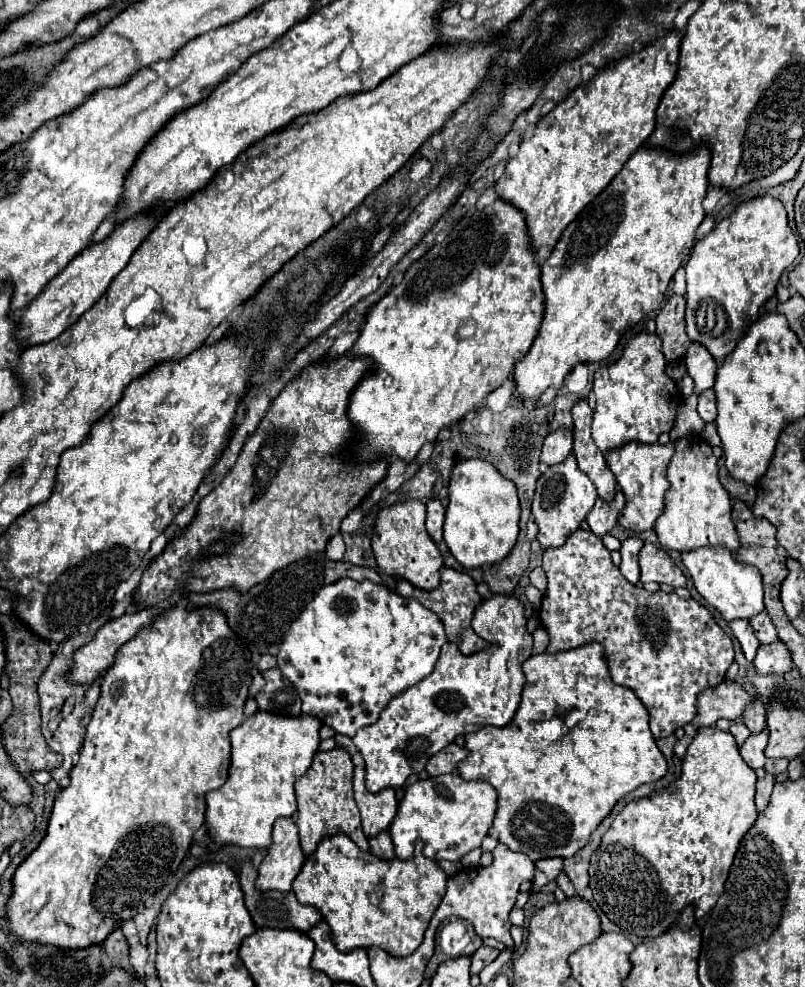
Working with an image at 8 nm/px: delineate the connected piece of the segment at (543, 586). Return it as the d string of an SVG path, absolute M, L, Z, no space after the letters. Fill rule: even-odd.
M539 566L539 568L533 568L531 574L529 574L529 578L531 578L531 584L533 584L541 594L545 594L545 590L547 590L547 576L545 576L543 568L541 568L541 566Z

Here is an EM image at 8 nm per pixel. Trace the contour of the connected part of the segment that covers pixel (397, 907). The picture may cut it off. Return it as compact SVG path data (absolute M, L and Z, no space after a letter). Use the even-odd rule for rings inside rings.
M335 834L331 838L323 838L317 850L305 858L305 864L293 882L293 890L299 902L315 906L321 912L323 920L331 926L333 940L339 950L351 952L355 948L377 946L389 954L407 956L421 944L429 920L445 895L447 882L448 876L441 866L435 860L423 856L421 842L411 860L381 860L371 852L359 850L359 846L355 846L355 842L351 842L351 838L345 834Z

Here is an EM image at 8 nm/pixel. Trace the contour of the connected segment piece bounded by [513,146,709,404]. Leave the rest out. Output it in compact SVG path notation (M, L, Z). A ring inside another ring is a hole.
M641 146L623 166L623 170L613 178L613 182L565 228L563 236L559 238L557 246L553 248L551 256L545 260L545 264L541 266L541 286L543 286L543 296L545 296L545 312L543 312L543 322L539 328L539 334L531 346L531 350L527 352L527 356L523 356L515 368L513 368L513 378L515 378L515 396L519 402L535 402L539 404L541 394L547 388L561 388L565 382L565 376L581 362L599 362L605 360L613 348L617 346L617 342L621 340L621 332L625 334L625 330L629 326L635 326L641 318L645 318L645 312L653 312L657 308L661 308L661 302L665 300L665 290L673 278L673 274L677 272L677 268L683 264L683 260L687 258L689 250L695 246L695 230L701 224L701 220L705 218L705 210L703 210L703 198L707 194L709 182L707 182L707 170L709 170L709 150L707 148L697 148L695 152L687 154L687 156L675 156L675 154L667 154L663 150L649 150L645 146Z

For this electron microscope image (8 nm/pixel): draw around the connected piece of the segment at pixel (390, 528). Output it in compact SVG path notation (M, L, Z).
M409 500L403 504L381 508L375 522L375 534L371 546L377 558L377 568L387 576L403 578L419 590L435 590L435 586L439 586L439 570L443 566L443 556L439 554L439 548L425 530L423 502Z

